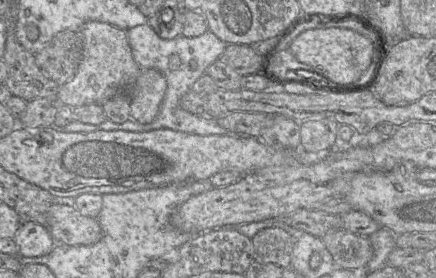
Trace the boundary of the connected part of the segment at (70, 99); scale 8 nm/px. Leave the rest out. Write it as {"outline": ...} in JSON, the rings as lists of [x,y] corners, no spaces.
{"outline":[[[90,21],[81,28],[83,36],[83,57],[75,76],[59,87],[58,98],[72,108],[86,104],[101,104],[117,93],[128,91],[131,118],[147,124],[160,111],[167,89],[164,74],[156,69],[143,69],[133,58],[127,31],[111,24]]]}

